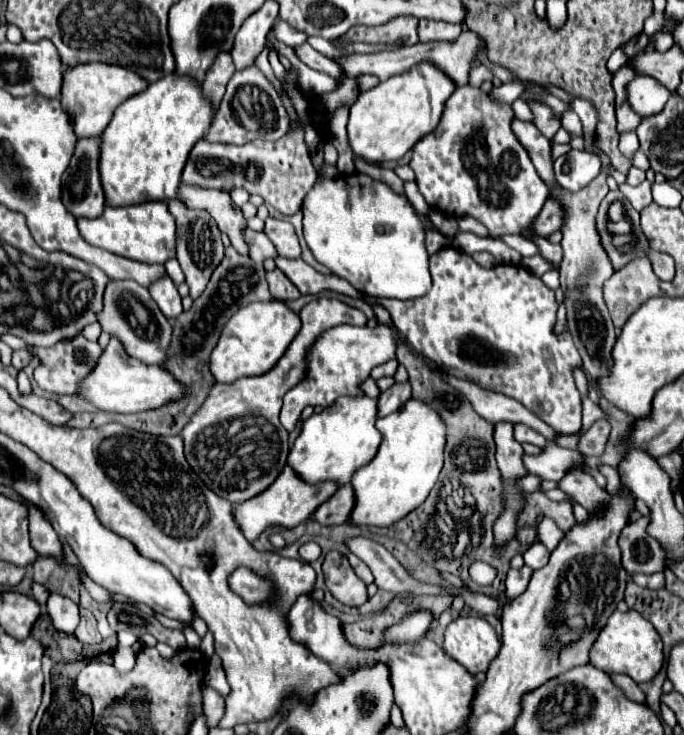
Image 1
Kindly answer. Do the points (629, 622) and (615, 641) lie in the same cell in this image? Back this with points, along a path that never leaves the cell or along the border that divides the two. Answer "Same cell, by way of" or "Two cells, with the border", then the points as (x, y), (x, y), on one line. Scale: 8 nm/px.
Same cell, by way of (620, 631)

